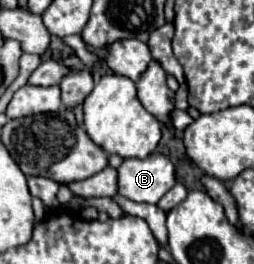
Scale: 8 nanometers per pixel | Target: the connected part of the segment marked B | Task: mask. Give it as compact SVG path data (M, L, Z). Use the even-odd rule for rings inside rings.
M151 153L147 159L125 159L117 171L119 195L139 203L155 205L175 185L175 167L161 153Z

